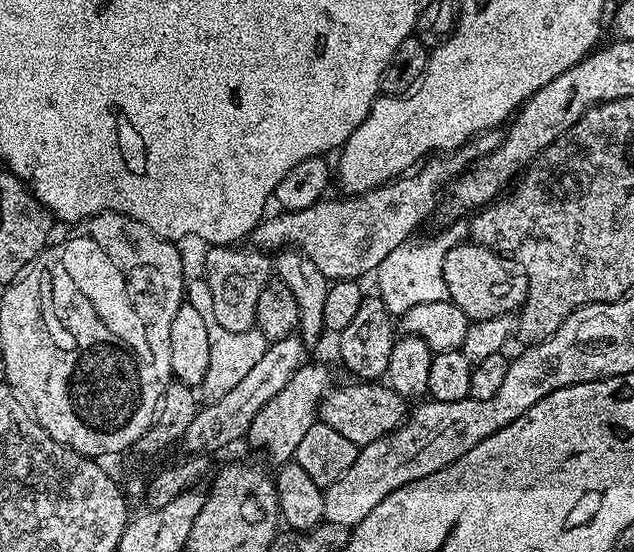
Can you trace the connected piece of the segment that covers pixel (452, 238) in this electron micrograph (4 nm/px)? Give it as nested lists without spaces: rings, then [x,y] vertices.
[[[464,218],[452,220],[452,224],[438,236],[418,242],[416,238],[409,239],[386,256],[375,270],[372,280],[376,282],[376,294],[386,304],[389,314],[402,316],[418,303],[438,303],[449,301],[449,288],[444,282],[442,266],[450,248],[463,243],[469,236],[468,224]]]

